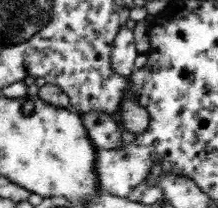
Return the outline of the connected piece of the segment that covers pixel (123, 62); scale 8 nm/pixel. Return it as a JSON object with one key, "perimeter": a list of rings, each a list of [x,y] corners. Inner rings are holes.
{"perimeter":[[[122,26],[117,32],[113,41],[111,52],[111,67],[117,75],[123,75],[127,84],[130,83],[130,76],[135,70],[135,58],[140,54],[135,47],[134,30]]]}

